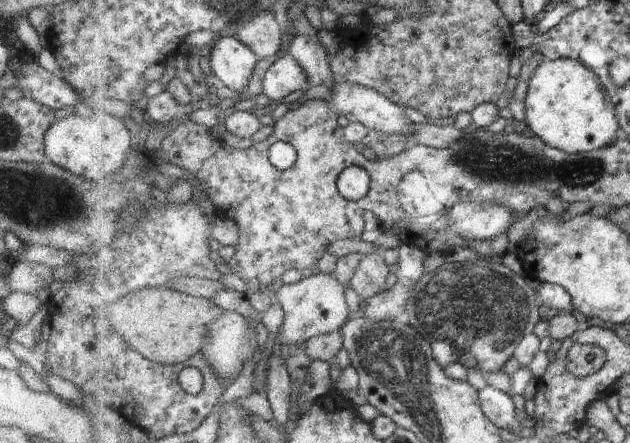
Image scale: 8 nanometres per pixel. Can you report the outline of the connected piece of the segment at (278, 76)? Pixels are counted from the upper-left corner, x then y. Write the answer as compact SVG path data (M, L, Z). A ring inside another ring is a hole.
M290 53L275 60L260 82L263 94L275 101L296 96L312 87L307 72Z

